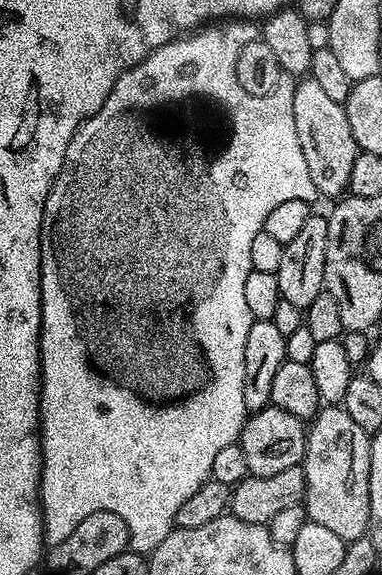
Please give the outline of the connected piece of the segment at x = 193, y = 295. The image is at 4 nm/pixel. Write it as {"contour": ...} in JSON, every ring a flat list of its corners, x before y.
{"contour":[[222,19,222,20,219,20,219,21,218,21,218,22,217,22,217,23,210,23,210,24,207,24,207,25,206,25,206,26,205,26,205,27,202,27,202,28,199,28,199,29,198,29,198,30,197,30,197,31,194,31,194,32,191,32,191,33,190,33,190,34,189,34,189,35,183,35,183,36,181,36,181,37,178,37,178,38,177,38,177,39,175,39,175,40,174,40,174,41,169,41,169,42,168,42,168,43,164,43,164,44,163,44,163,45,162,45,162,46,160,46,160,48,158,48,158,49,154,49,154,50,153,50,153,51,151,51,151,52,150,52,150,54,148,54,148,55,147,55,147,57,146,57,146,58,145,58,145,59,144,59,144,60,143,60,143,61,142,61,142,62,141,62,141,63,140,63,140,64,138,64,138,65,133,65,133,67,131,67,131,69,127,69,127,70,126,70,126,72,125,72,125,73,122,73,122,74,121,74,121,75,120,75,120,79,116,79,116,83,115,83,115,84,114,84,114,86,113,86,113,87,112,87,112,91,111,91,111,92,110,92,110,94,109,94,109,95,108,95,108,99,104,99,104,107,100,107,100,111,96,111,96,115,92,115,92,116,91,116,91,117,90,117,90,118,89,118,89,119,88,119,88,120,86,120,86,122,84,122,84,124,82,124,82,125,81,125,81,127,80,127,80,128,78,128,78,130,76,130,76,131,75,131,75,133,74,133,74,134,73,134,73,135,72,135,72,143,68,143,68,151,67,151,67,152,66,152,66,154,65,154,65,155,64,155,64,163,63,163,63,164,62,164,62,166,61,166,61,167,60,167,60,171,59,171,59,172,58,172,58,174,57,174,57,175,56,175,56,179,55,179,55,180,54,180,54,187,53,187,53,190,52,190,52,217,53,217,53,213,54,213,54,222,52,222,52,223,51,223,51,225,50,225,50,222,49,222,49,225,48,225,48,251,46,251,46,252,43,252,43,254,42,254,42,420,41,420,41,422,40,422,40,425,41,425,41,428,42,428,42,429,43,429,43,430,44,430,44,440,43,440,43,443,42,443,42,491,41,491,41,494,40,494,40,500,41,500,41,502,42,502,42,520,43,520,43,524,44,524,44,532,45,532,45,534,46,534,46,539,47,539,47,542,50,542,50,543,53,543,53,544,54,544,54,545,59,545,59,544,60,544,60,543,64,543,64,539,68,539,68,535,72,535,72,531,76,531,76,527,80,527,80,523,81,523,81,521,82,521,82,520,84,520,84,519,88,519,88,515,92,515,92,511,112,511,112,512,113,512,113,513,115,513,115,514,116,514,116,515,120,515,120,519,124,519,124,523,125,523,125,524,126,524,126,526,127,526,127,527,128,527,128,531,129,531,129,532,130,532,130,544,129,544,129,548,130,548,130,549,131,549,131,550,133,550,133,552,135,552,135,553,141,553,141,554,143,554,143,555,149,555,149,554,151,554,151,553,153,553,153,552,154,552,154,549,155,549,155,548,156,548,156,547,160,547,160,543,164,543,164,539,168,539,168,535,169,535,169,534,170,534,170,533,171,533,171,532,172,532,172,531,173,531,173,530,174,530,174,529,175,529,175,528,176,528,176,526,175,526,175,523,174,523,174,520,175,520,175,519,176,519,176,511,180,511,180,506,181,506,181,505,183,505,183,504,184,504,184,502,186,502,186,500,188,500,188,498,189,498,189,497,190,497,190,496,192,496,192,494,193,494,193,493,195,493,195,492,196,492,196,491,200,491,200,487,201,487,201,486,202,486,202,484,203,484,203,483,205,483,205,481,209,481,209,480,211,480,211,476,210,476,210,472,211,472,211,471,212,471,212,462,213,462,213,460,215,460,215,459,216,459,216,455,217,455,217,453,218,453,218,452,219,452,219,451,221,451,221,450,222,450,222,449,223,449,223,448,224,448,224,447,228,447,228,446,229,446,229,445,233,445,233,444,235,444,235,442,237,442,237,441,238,441,238,440,239,440,239,438,241,438,241,435,242,435,242,428,243,428,243,427,244,427,244,426,246,426,246,419,247,419,247,416,248,416,248,410,247,410,247,407,246,407,246,404,245,404,245,403,244,403,244,343,248,343,248,331,249,331,249,330,250,330,250,328,251,328,251,327,252,327,252,323,253,323,253,322,254,322,254,320,255,320,255,319,254,319,254,316,252,316,252,314,251,314,251,313,250,313,250,312,249,312,249,311,248,311,248,303,247,303,247,301,246,301,246,298,245,298,245,296,244,296,244,279,248,279,248,275,249,275,249,274,250,274,250,271,251,271,251,269,252,269,252,242,254,242,254,240,256,240,256,235,260,235,260,234,261,234,261,233,263,233,263,231,264,231,264,219,268,219,268,215,269,215,269,213,271,213,271,212,272,212,272,210,273,210,273,209,275,209,275,207,276,207,276,206,277,206,277,205,279,205,279,204,280,204,280,203,289,203,289,201,290,201,290,200,292,200,292,199,300,199,300,200,301,200,301,201,308,201,308,202,313,202,313,201,314,201,314,200,315,200,315,198,317,198,317,197,318,197,318,196,319,196,319,194,318,194,318,192,317,192,317,191,316,191,316,183,312,183,312,175,308,175,308,163,307,163,307,161,305,161,305,160,304,160,304,151,300,151,300,139,299,139,299,138,298,138,298,136,297,136,297,135,296,135,296,119,295,119,295,118,294,118,294,116,293,116,293,115,292,115,292,95,293,95,293,94,294,94,294,87,295,87,295,84,296,84,296,81,295,81,295,78,293,78,293,77,291,77,291,75,290,75,290,73,289,73,289,72,288,72,288,71,284,71,284,67,280,67,280,63,276,63,276,55,272,55,272,47,268,47,268,43,267,43,267,42,266,42,266,41,263,41,263,40,262,40,262,38,261,38,261,36,260,36,260,29,259,29,259,26,258,26,258,25,257,25,257,24,255,24,255,22,254,22,254,21,253,21,253,20,250,20,250,19]]}

